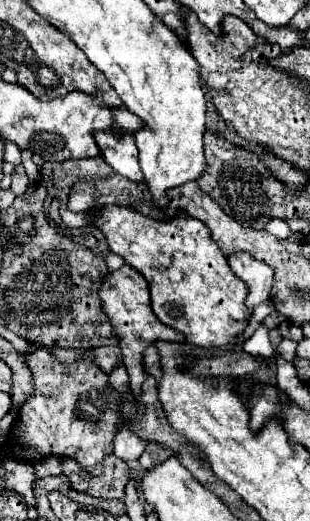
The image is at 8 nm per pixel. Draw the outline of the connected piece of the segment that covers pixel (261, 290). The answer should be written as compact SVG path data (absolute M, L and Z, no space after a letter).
M235 253L229 259L229 265L235 277L247 285L249 295L245 299L245 309L247 313L253 313L257 305L269 299L273 269L261 261L255 261L249 253Z

